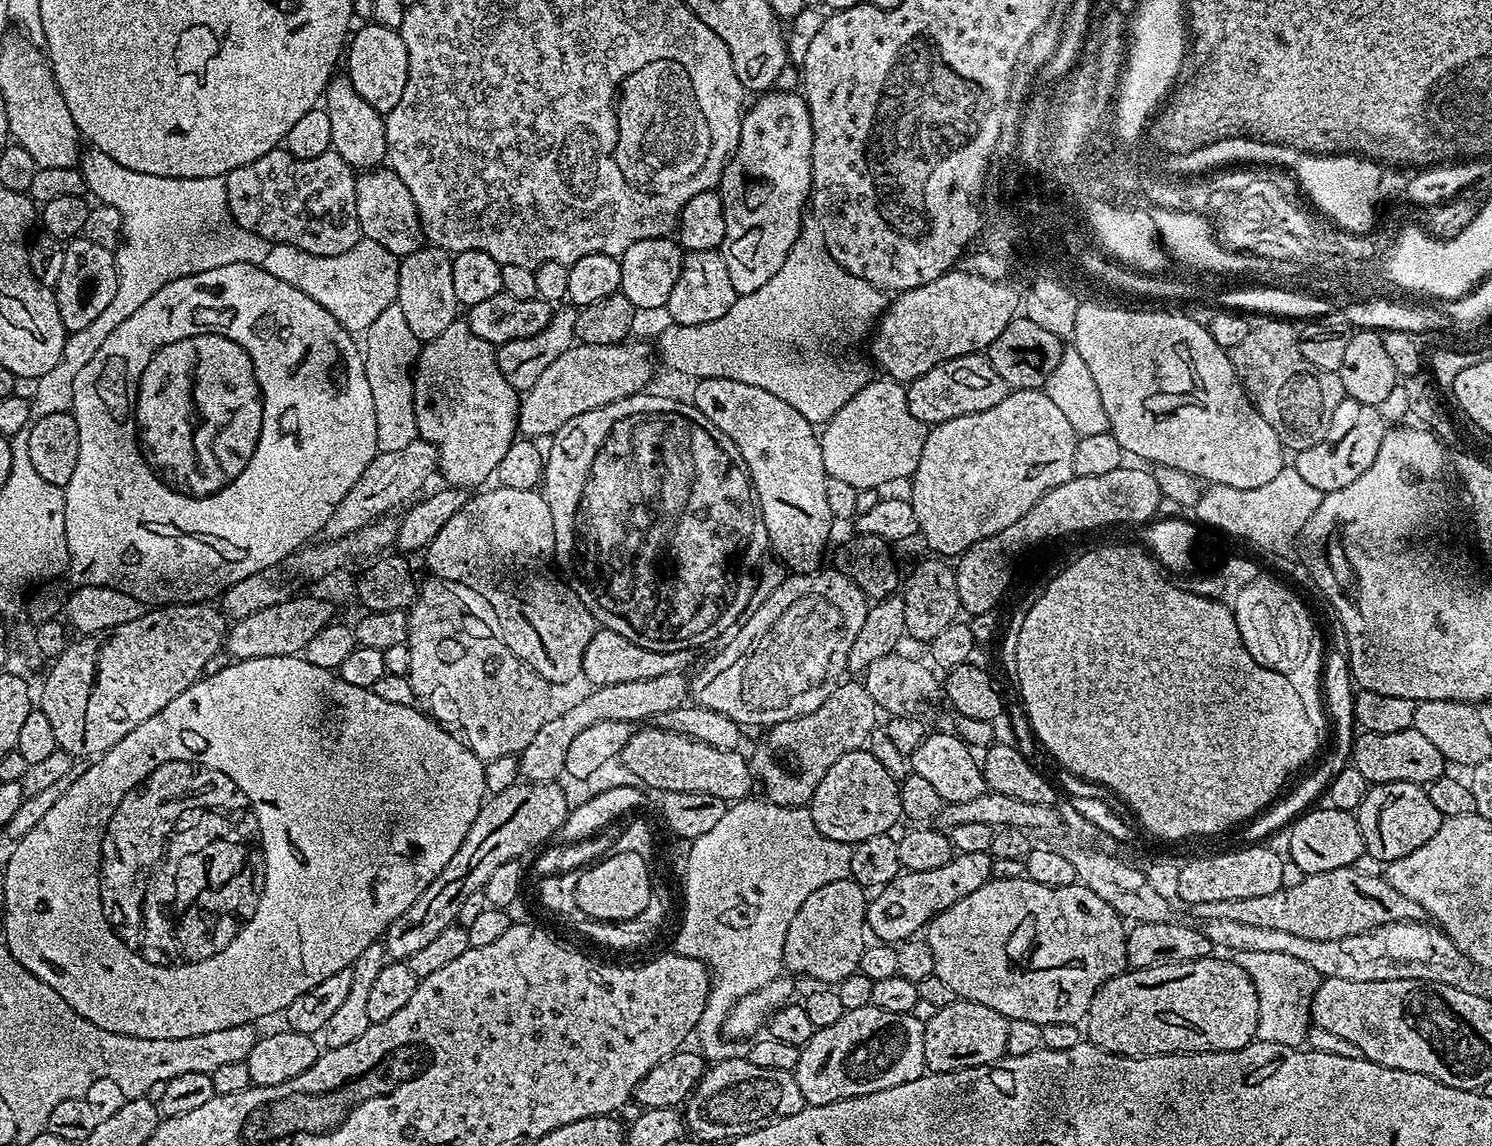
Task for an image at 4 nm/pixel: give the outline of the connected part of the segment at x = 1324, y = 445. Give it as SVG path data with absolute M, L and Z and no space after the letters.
M1346 398L1338 410L1334 410L1334 418L1330 418L1326 438L1322 438L1318 446L1295 453L1294 467L1302 478L1306 478L1306 482L1310 482L1310 486L1314 486L1314 490L1322 494L1342 490L1342 486L1350 486L1350 482L1355 482L1361 474L1370 470L1370 466L1374 466L1374 458L1378 458L1378 446L1382 446L1385 431L1386 423L1377 405Z

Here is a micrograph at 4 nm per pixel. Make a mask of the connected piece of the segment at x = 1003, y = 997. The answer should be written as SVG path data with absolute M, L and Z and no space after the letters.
M1027 878L1016 880L991 879L978 890L974 890L974 894L966 894L966 898L962 898L962 902L950 906L945 912L939 912L926 925L926 939L930 950L934 950L934 974L938 978L942 978L943 982L946 982L954 990L956 997L961 1000L982 1002L982 1006L990 1006L990 1010L998 1010L998 1014L1007 1016L1009 1020L1026 1018L1026 1022L1038 1022L1042 1026L1050 1022L1070 1022L1079 1025L1087 1017L1090 1002L1098 989L1110 978L1125 971L1128 963L1125 935L1125 921L1116 915L1110 905L1102 902L1102 898L1098 898L1098 894L1094 894L1094 890L1084 887L1079 882L1070 886L1051 888Z

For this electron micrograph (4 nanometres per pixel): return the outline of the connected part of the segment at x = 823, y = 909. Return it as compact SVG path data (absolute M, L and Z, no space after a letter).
M851 878L839 879L827 883L821 890L816 890L802 902L790 927L786 932L786 945L783 947L785 969L794 974L808 974L817 983L834 986L856 972L860 966L861 955L866 947L868 894L863 885Z

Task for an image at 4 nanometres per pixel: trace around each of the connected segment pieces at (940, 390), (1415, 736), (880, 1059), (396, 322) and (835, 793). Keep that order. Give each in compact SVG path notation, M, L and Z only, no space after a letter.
M984 354L950 358L934 366L934 370L911 381L906 389L910 412L927 426L941 424L950 418L962 418L966 414L990 410L990 406L998 406L998 402L1005 400L1010 391L1002 374L998 374L998 370Z
M1416 728L1398 730L1398 734L1374 734L1361 731L1353 739L1351 767L1362 770L1363 776L1372 784L1386 782L1414 782L1415 784L1433 784L1438 778L1446 775L1446 759L1442 750L1430 742Z
M870 1003L858 1010L844 1011L834 1026L815 1029L812 1037L800 1048L794 1075L805 1105L826 1106L846 1098L890 1090L890 1086L902 1086L902 1082L914 1082L914 1078L925 1075L925 1072L924 1024L918 1022L911 1012L890 1014L890 1010L878 1010L878 1006Z
M396 303L386 306L386 310L374 318L363 337L366 382L370 382L370 394L374 394L374 414L378 422L377 452L403 450L418 438L412 398L412 373L421 347L422 341L416 337L414 330L410 330L406 317Z
M869 750L842 754L830 770L826 770L826 778L818 782L818 786L810 794L810 811L812 821L817 830L826 838L834 838L843 844L857 845L861 840L882 836L893 831L896 819L901 819L900 811L900 785L897 777L892 777L888 773L888 768Z

